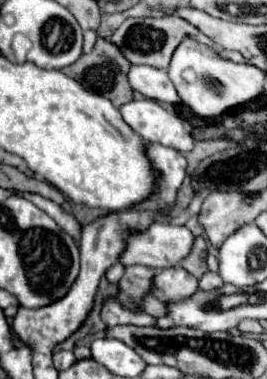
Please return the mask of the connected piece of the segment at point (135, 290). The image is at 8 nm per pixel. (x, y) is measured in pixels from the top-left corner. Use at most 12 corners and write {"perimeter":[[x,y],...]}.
{"perimeter":[[125,266],[117,294],[123,306],[139,310],[151,290],[151,268]]}

